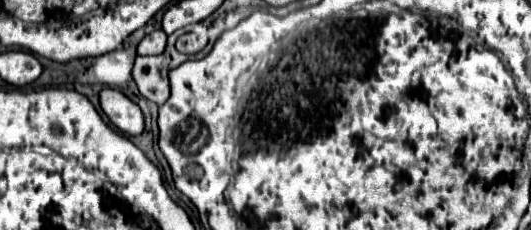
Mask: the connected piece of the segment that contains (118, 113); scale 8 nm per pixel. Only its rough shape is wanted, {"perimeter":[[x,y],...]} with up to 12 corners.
{"perimeter":[[113,88],[99,92],[105,116],[127,136],[143,132],[143,112]]}

